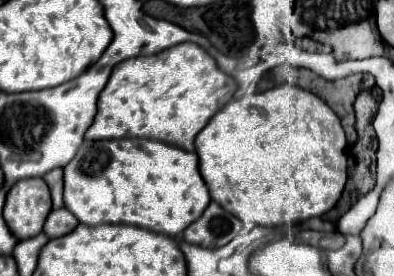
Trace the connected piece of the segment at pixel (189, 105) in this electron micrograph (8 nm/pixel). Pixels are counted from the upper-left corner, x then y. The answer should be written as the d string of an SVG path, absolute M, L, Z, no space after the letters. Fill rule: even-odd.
M181 43L149 57L133 57L115 65L109 83L99 95L97 115L85 139L145 137L193 151L195 135L231 101L235 89L235 79L225 75L213 57L193 43Z

